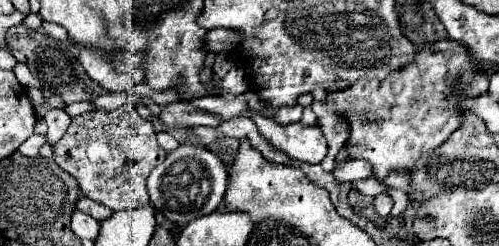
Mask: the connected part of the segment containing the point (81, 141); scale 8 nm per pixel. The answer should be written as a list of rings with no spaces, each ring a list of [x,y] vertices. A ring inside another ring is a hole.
[[[132,103],[116,111],[88,111],[72,119],[66,135],[54,145],[54,161],[78,179],[82,193],[112,211],[136,209],[148,203],[146,177],[166,159],[168,151],[156,143],[156,129],[142,119]]]

